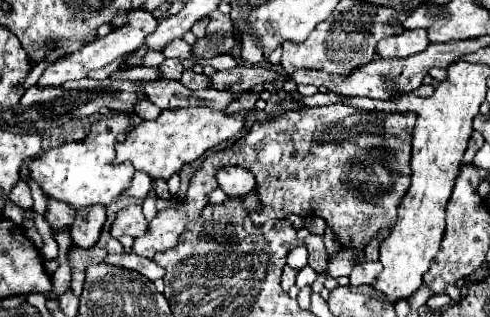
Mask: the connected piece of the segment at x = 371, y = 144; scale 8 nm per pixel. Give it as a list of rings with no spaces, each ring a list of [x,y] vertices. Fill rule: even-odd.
[[[329,104],[319,108],[303,108],[285,112],[275,122],[267,122],[269,128],[269,142],[265,138],[257,144],[245,136],[223,150],[221,154],[211,154],[203,160],[201,168],[195,172],[191,180],[209,182],[209,190],[217,188],[215,172],[225,166],[241,166],[255,174],[256,188],[263,204],[260,213],[250,213],[254,225],[262,225],[270,219],[283,219],[295,214],[305,216],[319,216],[327,222],[327,226],[339,236],[343,248],[353,246],[357,250],[357,258],[353,264],[361,264],[365,260],[365,246],[377,238],[383,228],[393,228],[397,206],[409,190],[411,182],[411,136],[413,136],[413,122],[417,114],[403,112],[403,114],[385,114],[385,112],[369,112],[361,108],[353,108],[347,104]]]

